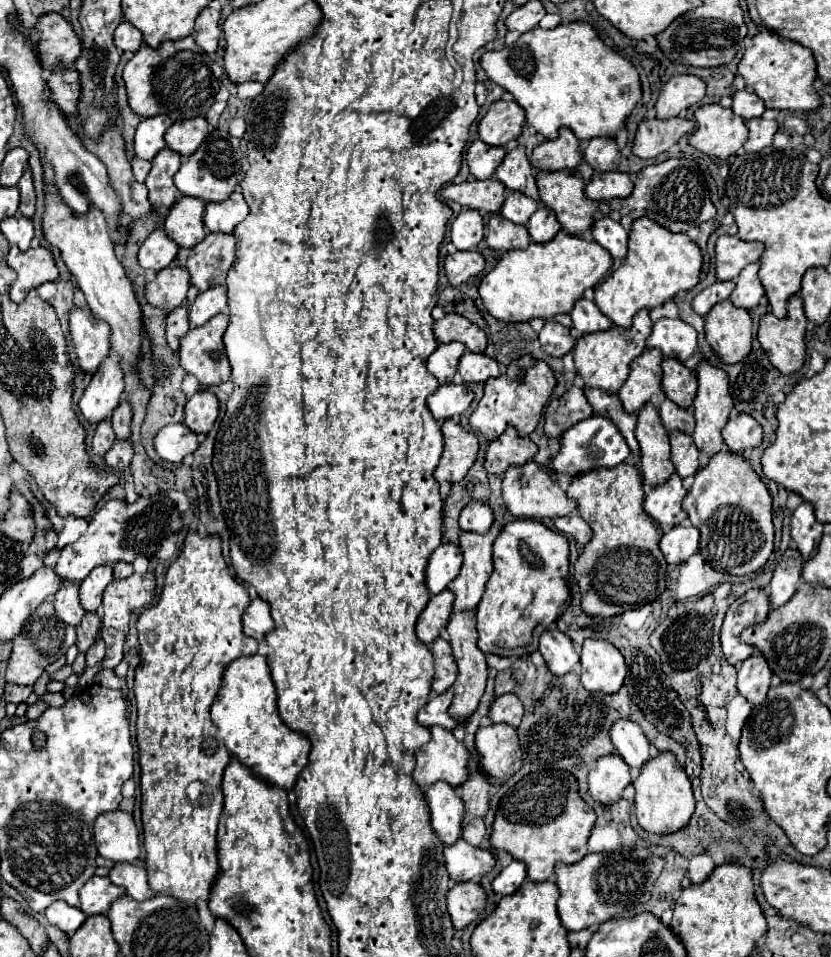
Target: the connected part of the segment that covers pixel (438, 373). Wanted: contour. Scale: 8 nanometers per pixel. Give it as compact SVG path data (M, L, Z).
M450 342L450 344L440 344L438 350L432 352L428 358L428 372L436 376L440 384L452 382L456 370L458 370L458 360L466 352L466 348L460 342Z

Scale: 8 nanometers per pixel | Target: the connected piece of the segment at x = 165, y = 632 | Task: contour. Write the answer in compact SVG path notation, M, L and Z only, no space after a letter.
M190 530L186 540L184 540L184 548L180 552L180 556L170 564L168 572L166 572L166 582L160 594L158 604L146 608L136 622L138 628L138 638L140 638L140 664L136 668L136 678L134 678L134 694L136 694L136 708L138 708L138 722L136 722L136 742L138 742L138 764L142 770L142 778L140 778L140 792L142 792L142 824L144 824L144 848L146 848L146 868L148 868L148 878L150 878L150 886L152 890L156 890L156 894L164 894L166 890L172 892L172 896L180 898L182 902L188 902L192 906L196 906L196 902L200 898L208 900L212 882L218 874L218 858L216 858L216 830L218 830L218 818L222 812L222 772L230 760L230 754L224 746L224 742L220 742L218 738L218 730L212 724L210 718L210 706L214 702L214 696L220 688L220 680L222 680L222 672L224 668L240 658L240 656L250 656L256 654L258 642L248 638L242 632L242 614L248 608L250 598L248 592L242 584L238 584L230 572L228 566L222 558L222 546L220 546L220 538L218 536L200 536L198 532Z

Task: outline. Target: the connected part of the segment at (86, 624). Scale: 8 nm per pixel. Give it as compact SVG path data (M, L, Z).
M90 612L84 616L84 620L76 626L76 632L78 632L78 648L80 652L86 652L92 642L96 640L98 636L98 630L100 630L100 616L96 612Z

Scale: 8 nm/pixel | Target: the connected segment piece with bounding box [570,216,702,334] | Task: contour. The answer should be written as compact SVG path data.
M642 216L632 224L632 230L628 236L628 254L622 260L622 266L594 288L596 304L586 298L580 298L574 304L570 312L572 326L576 316L576 330L580 330L582 334L608 330L612 322L616 326L628 328L632 326L632 318L638 310L642 308L652 310L656 306L662 306L666 300L674 298L680 290L694 288L698 284L700 268L702 268L702 252L686 234L674 234L662 228L660 224L656 224L654 220L650 220L648 216Z

